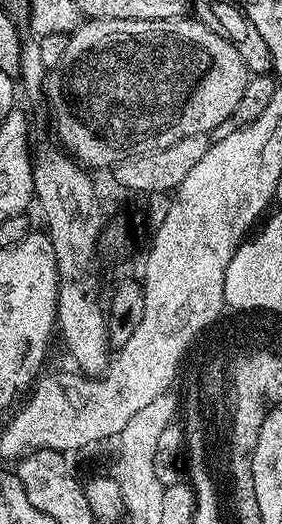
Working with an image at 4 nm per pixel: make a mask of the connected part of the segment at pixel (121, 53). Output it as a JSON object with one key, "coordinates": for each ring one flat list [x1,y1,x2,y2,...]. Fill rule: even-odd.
{"coordinates":[[182,17,180,19,168,19,167,21,123,21,122,19,85,19,76,31,69,35,67,53,63,53,63,61,52,68,47,75,45,98,47,108,53,114,53,127,57,130,56,142,64,150,68,151,82,167,106,167,112,169,124,159,131,159,135,155,146,155,159,149,167,149,175,145,183,137,192,135,209,135,216,127,221,127,232,120,235,113,235,105,243,97,243,89,251,78,249,70,243,65,243,57,219,33,207,29,196,17]]}

